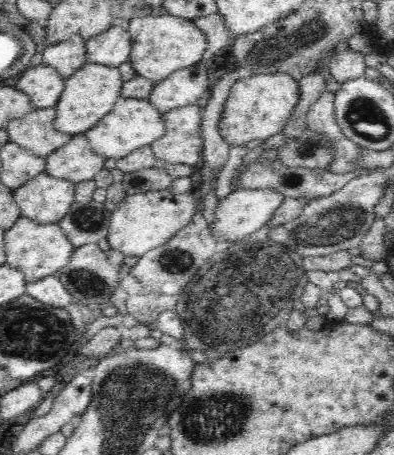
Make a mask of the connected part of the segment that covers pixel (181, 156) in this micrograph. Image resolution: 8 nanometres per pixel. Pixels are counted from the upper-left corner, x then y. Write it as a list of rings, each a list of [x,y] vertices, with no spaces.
[[[198,104],[171,109],[162,114],[166,132],[150,146],[157,161],[195,165],[202,160],[202,112]]]

